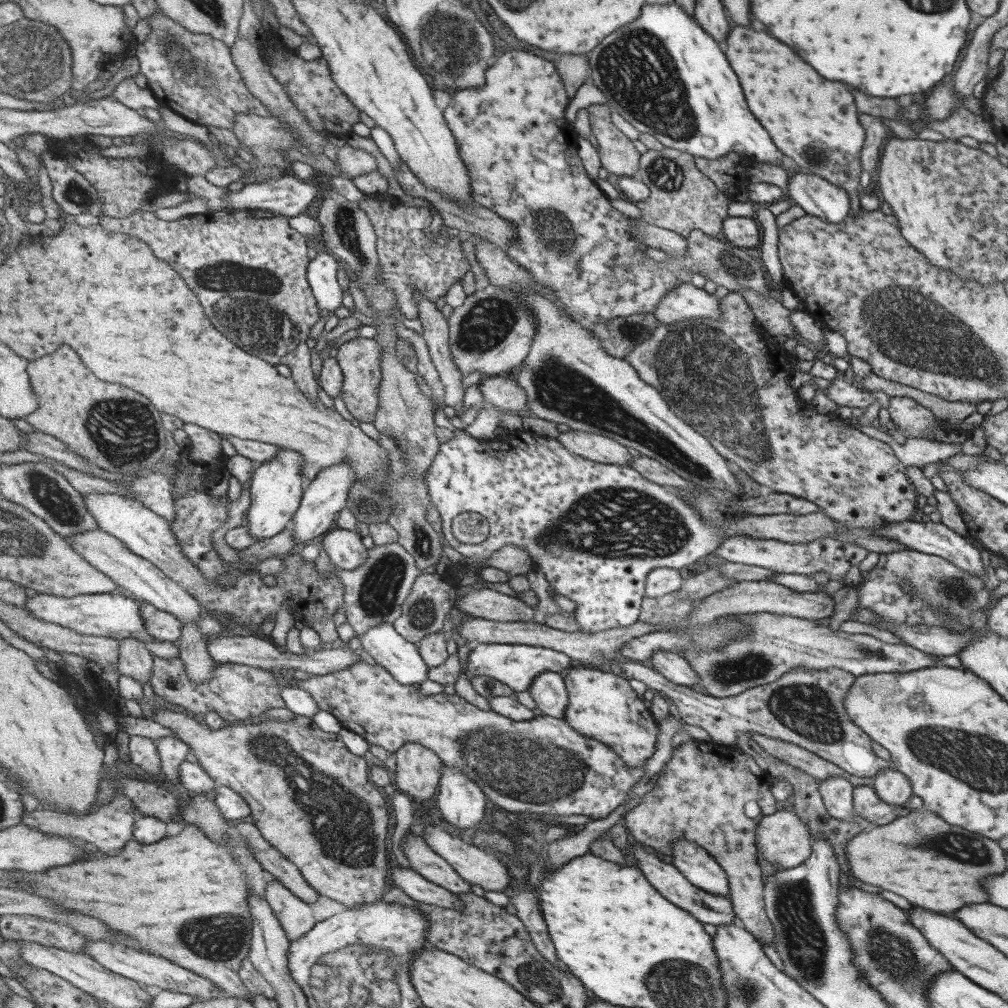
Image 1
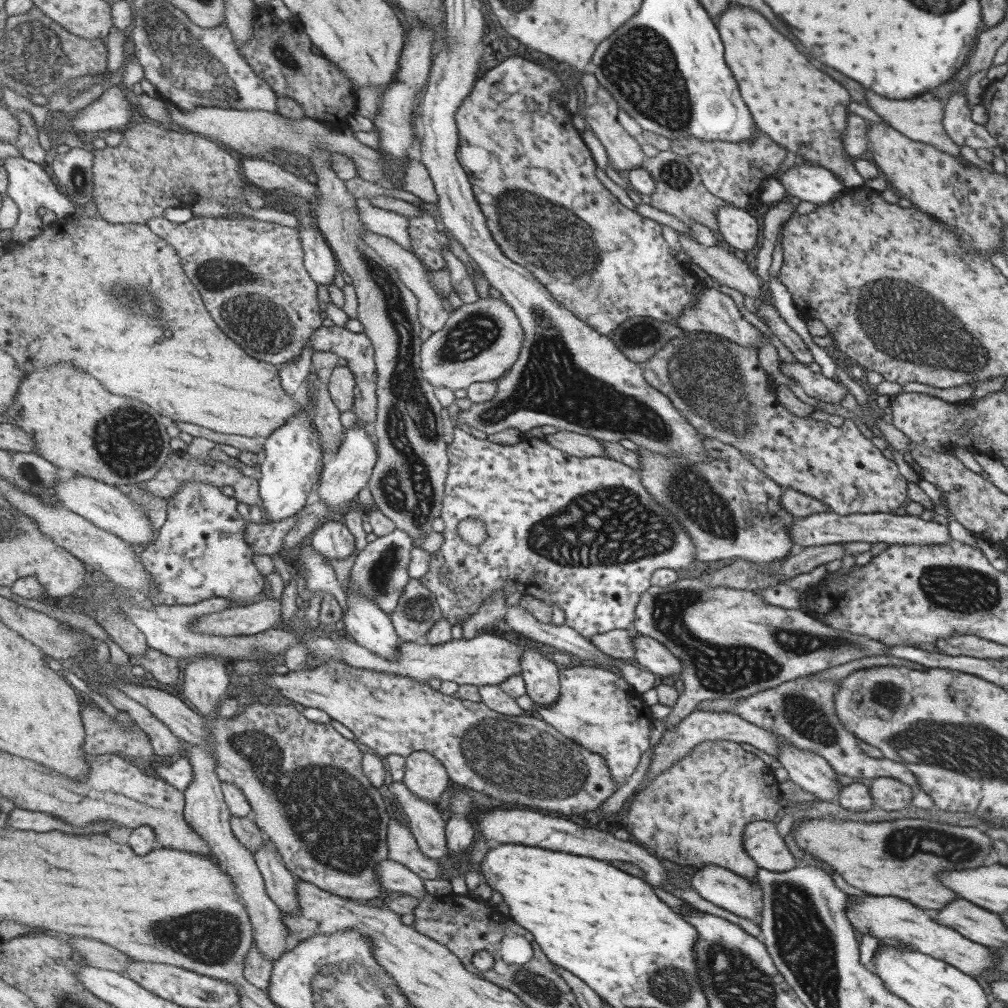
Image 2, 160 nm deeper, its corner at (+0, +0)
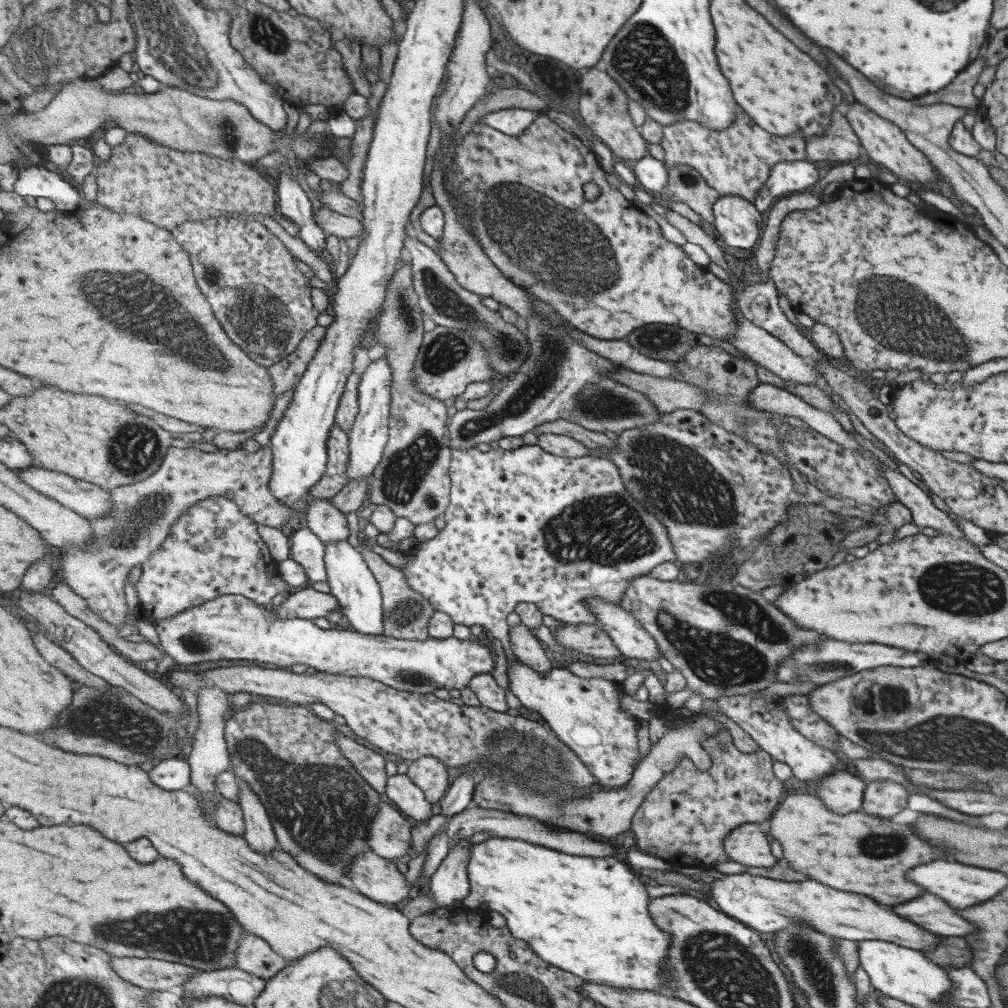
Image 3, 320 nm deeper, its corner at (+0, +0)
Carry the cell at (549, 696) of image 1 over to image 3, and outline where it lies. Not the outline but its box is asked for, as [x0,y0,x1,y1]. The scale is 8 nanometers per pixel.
[511,624,555,675]

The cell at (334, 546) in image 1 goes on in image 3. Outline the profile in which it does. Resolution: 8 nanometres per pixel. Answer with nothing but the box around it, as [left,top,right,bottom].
[305,499,351,543]

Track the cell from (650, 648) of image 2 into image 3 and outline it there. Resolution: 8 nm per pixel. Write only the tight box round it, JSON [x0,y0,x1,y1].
[588,599,661,662]

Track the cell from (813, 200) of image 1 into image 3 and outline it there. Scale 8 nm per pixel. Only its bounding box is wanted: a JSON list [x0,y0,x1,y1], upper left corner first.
[753,160,819,212]

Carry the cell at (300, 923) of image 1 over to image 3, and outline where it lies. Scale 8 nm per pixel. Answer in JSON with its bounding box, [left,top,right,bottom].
[238,779,279,853]

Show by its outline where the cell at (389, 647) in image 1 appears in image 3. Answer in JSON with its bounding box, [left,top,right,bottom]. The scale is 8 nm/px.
[325,541,384,635]

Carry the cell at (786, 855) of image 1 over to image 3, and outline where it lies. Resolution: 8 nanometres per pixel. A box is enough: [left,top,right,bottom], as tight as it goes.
[722,823,778,868]

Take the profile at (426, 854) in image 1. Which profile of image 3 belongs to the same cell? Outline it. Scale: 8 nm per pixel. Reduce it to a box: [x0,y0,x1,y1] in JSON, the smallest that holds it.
[368,802,415,861]

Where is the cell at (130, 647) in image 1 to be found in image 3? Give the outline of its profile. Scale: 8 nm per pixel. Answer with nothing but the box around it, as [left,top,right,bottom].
[60,444,297,628]

